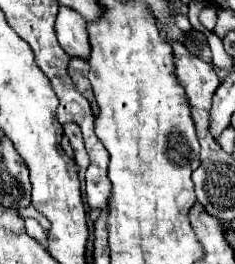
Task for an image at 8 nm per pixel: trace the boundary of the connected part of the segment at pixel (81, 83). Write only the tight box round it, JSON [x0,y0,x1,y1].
[67,58,97,116]

